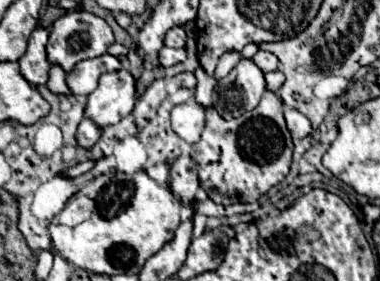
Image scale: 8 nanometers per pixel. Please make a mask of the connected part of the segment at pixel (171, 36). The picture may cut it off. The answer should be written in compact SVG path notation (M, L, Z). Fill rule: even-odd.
M172 27L172 29L166 33L164 45L166 45L166 47L184 47L184 45L186 45L186 33L184 33L184 29L182 29L182 27Z

